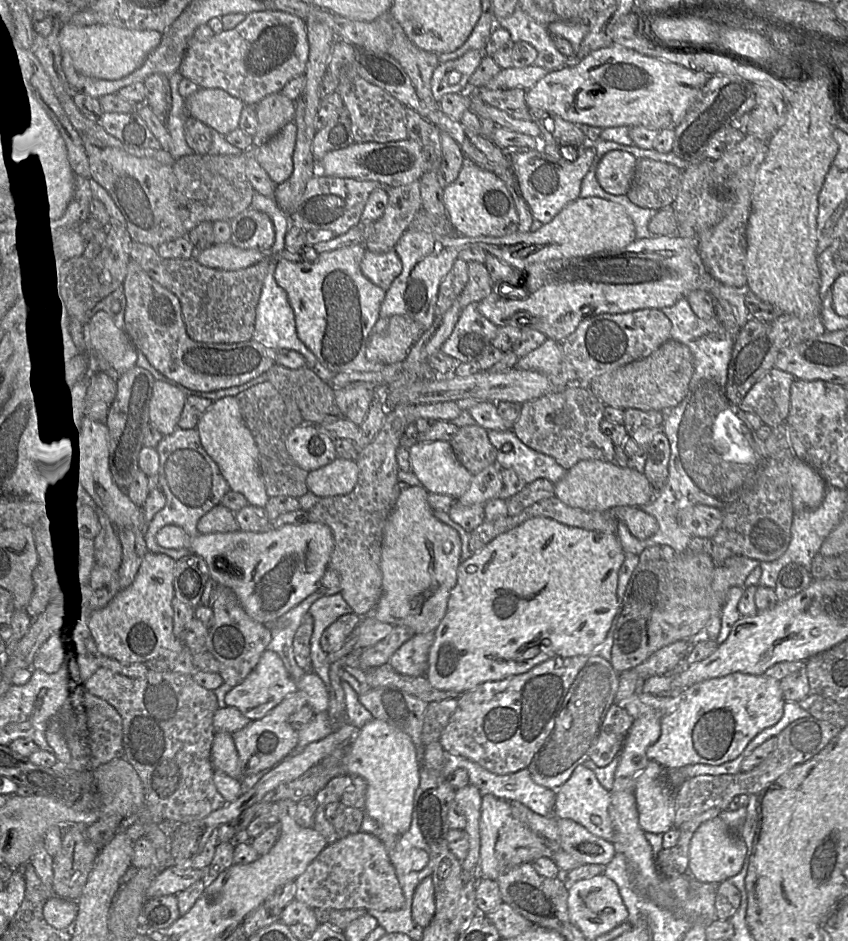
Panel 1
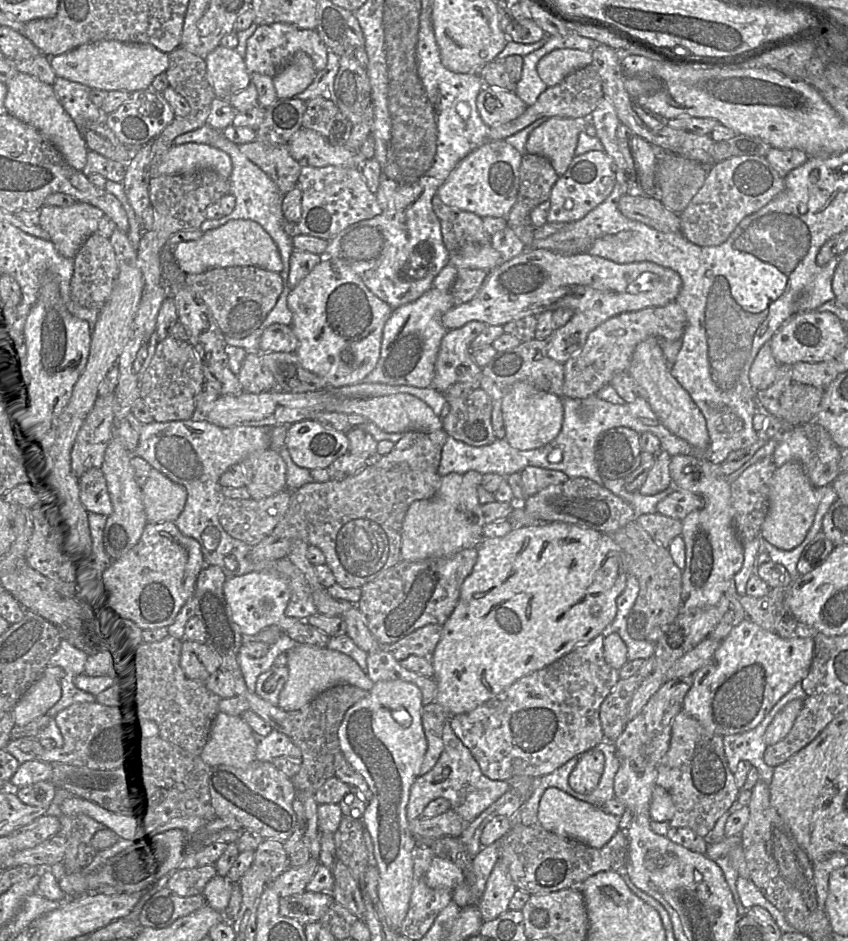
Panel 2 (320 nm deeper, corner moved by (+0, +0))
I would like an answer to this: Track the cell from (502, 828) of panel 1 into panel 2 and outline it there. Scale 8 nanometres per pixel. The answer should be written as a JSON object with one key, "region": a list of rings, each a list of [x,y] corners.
{"region":[[[498,859],[488,880],[478,908],[485,921],[496,919],[509,910],[509,903],[516,892],[507,865]]]}

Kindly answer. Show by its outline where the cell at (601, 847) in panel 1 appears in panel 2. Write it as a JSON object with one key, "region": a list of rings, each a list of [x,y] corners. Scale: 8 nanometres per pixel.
{"region":[[[555,787],[546,789],[541,797],[538,823],[549,832],[578,840],[593,848],[606,845],[621,829],[621,819],[618,817],[607,813],[601,807],[578,800]]]}

